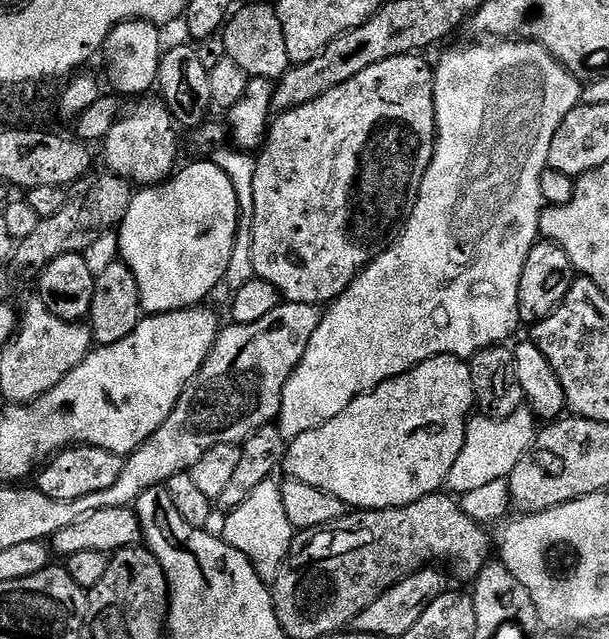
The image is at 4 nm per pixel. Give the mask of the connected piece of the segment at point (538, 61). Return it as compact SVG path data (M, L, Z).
M501 38L501 39L498 39L498 40L497 40L497 41L496 41L496 42L489 42L489 43L493 43L493 44L469 44L469 45L467 45L467 46L466 46L466 48L453 48L453 49L451 49L451 50L450 50L450 52L445 52L445 53L443 53L443 54L442 54L442 56L441 56L441 61L439 61L439 62L438 62L438 64L435 64L435 67L434 67L434 68L433 68L433 97L434 97L434 98L435 98L435 122L436 122L436 123L437 123L437 141L436 141L436 142L435 142L435 150L434 150L434 151L433 151L433 157L432 157L432 158L431 158L431 166L430 166L430 167L429 167L429 169L428 169L428 170L427 170L427 174L426 174L426 175L425 175L425 181L424 181L424 182L422 182L422 183L421 183L421 189L420 189L420 190L419 190L419 194L418 194L418 195L417 195L417 201L416 201L416 202L415 202L415 206L414 206L414 207L413 207L413 213L412 213L412 214L410 214L410 216L409 216L409 219L408 219L408 220L406 220L406 222L405 222L405 226L404 226L404 228L402 228L402 230L401 230L401 234L400 234L400 236L398 236L398 237L397 237L397 239L396 239L396 241L395 241L395 242L394 242L394 243L392 243L392 244L390 244L390 246L389 246L389 248L388 248L388 250L386 250L386 251L385 251L385 252L384 252L384 253L383 253L383 254L379 254L379 255L378 255L378 256L376 256L376 257L375 257L375 259L374 259L374 260L372 260L372 262L371 262L371 263L369 263L369 265L368 265L368 266L366 266L366 268L365 268L365 269L364 269L364 270L363 270L363 271L361 271L361 272L360 272L360 273L359 273L359 275L357 275L357 276L356 276L356 278L355 278L355 279L353 279L353 281L352 281L352 282L351 282L351 286L350 286L350 287L349 287L349 288L348 288L348 289L347 289L347 291L345 291L345 292L344 292L344 294L343 294L343 295L341 295L341 297L340 297L340 298L338 298L338 299L336 299L336 300L334 300L334 301L332 301L332 304L331 304L331 307L330 307L330 308L329 308L329 309L328 309L328 311L329 311L329 310L330 310L330 312L328 312L328 311L326 311L326 312L325 312L325 313L324 313L324 315L322 315L322 318L321 318L321 321L320 321L320 322L319 322L319 326L318 326L318 327L317 327L317 329L316 329L316 330L315 330L315 334L311 334L311 342L310 342L310 343L309 343L309 345L308 345L308 346L307 346L307 350L306 350L306 351L305 351L305 353L304 353L304 354L303 354L303 358L302 358L302 359L301 359L301 364L300 364L300 366L298 366L298 368L296 368L296 369L295 369L295 370L294 370L294 371L293 371L293 373L292 373L292 374L291 374L291 378L290 378L290 379L289 379L289 381L288 381L288 382L287 382L287 386L283 386L283 398L282 398L282 399L281 399L281 412L280 412L280 413L279 413L279 415L278 415L278 416L277 416L277 419L276 419L276 423L277 423L277 424L278 424L278 425L279 425L279 427L280 427L280 430L281 430L281 432L282 432L282 433L283 433L283 434L284 434L284 436L285 436L285 439L286 439L286 441L291 441L291 440L294 440L294 438L296 438L296 437L297 437L297 436L298 436L298 435L299 435L299 434L307 434L307 430L315 430L315 429L316 429L316 428L318 428L318 427L319 427L319 426L323 426L323 425L324 425L324 424L326 424L326 423L327 423L327 422L331 422L331 418L335 418L335 417L336 417L336 416L338 416L338 415L339 415L339 414L343 414L343 410L347 410L347 406L351 406L351 402L352 402L352 401L353 401L353 400L354 400L354 399L355 399L355 398L359 398L359 397L360 397L360 396L361 396L361 395L363 395L363 393L364 393L364 392L371 392L371 391L373 391L373 389L375 389L375 388L378 388L378 387L379 387L379 385L380 385L380 384L382 384L382 383L383 383L383 382L387 382L387 381L388 381L388 380L390 380L390 379L391 379L391 378L395 378L395 377L396 377L396 376L401 376L401 375L402 375L402 374L404 374L404 373L405 373L405 372L409 372L409 371L410 371L410 370L412 370L412 369L413 369L413 368L414 368L414 367L415 367L415 366L419 366L419 365L420 365L420 364L422 364L422 363L423 363L423 362L427 362L427 361L428 361L428 360L430 360L430 359L431 359L431 358L432 358L432 356L460 356L460 357L462 357L462 358L471 358L471 357L473 357L473 355L474 355L474 354L476 354L476 353L477 353L477 352L482 352L482 350L483 350L483 349L485 349L485 348L491 348L491 347L494 347L494 346L497 346L497 345L500 345L500 344L501 344L501 343L502 343L502 342L505 342L505 341L508 341L508 340L505 340L505 339L507 339L507 338L508 338L508 336L509 336L509 335L511 335L511 334L512 334L512 332L513 332L513 331L515 331L515 330L516 330L516 328L519 328L519 325L520 325L520 324L521 324L521 315L520 315L520 314L519 314L519 310L518 310L518 309L517 309L517 307L518 307L518 306L519 306L519 278L520 278L520 277L521 277L521 275L522 275L522 274L523 274L523 266L524 266L524 265L525 265L525 263L526 263L526 262L527 262L527 254L531 254L531 250L532 250L532 249L533 249L533 245L534 245L534 244L536 244L536 243L538 243L538 240L539 240L539 233L540 233L540 230L541 230L541 214L542 214L542 211L543 211L543 205L544 205L544 204L545 204L545 199L544 199L544 198L543 198L543 190L542 190L542 189L541 189L541 179L542 179L542 178L543 178L543 174L544 174L544 173L545 173L545 169L546 169L546 168L548 168L548 166L549 166L549 155L550 155L550 154L551 154L551 138L555 138L555 130L559 130L559 126L563 126L563 118L567 118L567 114L571 114L571 110L575 110L575 109L576 109L576 108L577 108L577 106L578 106L578 104L580 104L580 103L582 103L582 100L583 100L583 84L582 84L582 81L580 81L580 82L579 82L579 81L577 81L577 80L580 80L580 79L578 79L578 77L577 77L577 76L576 76L576 75L574 75L574 73L572 73L572 72L570 72L570 71L569 71L569 69L568 69L568 68L566 68L566 67L565 67L565 65L564 65L564 64L562 64L562 63L561 63L561 61L559 61L559 60L557 60L557 59L556 59L556 57L554 57L554 56L553 56L553 55L552 55L552 53L550 53L550 52L549 52L549 51L547 51L547 49L545 49L545 47L544 47L544 46L543 46L543 45L541 45L541 44L538 44L538 43L536 43L536 42L534 42L534 41L532 41L532 40L523 40L523 39L520 39L520 38Z

